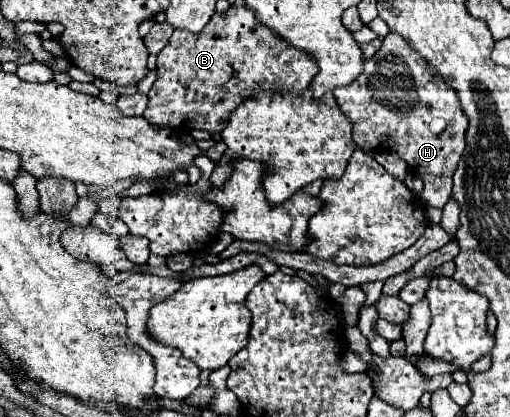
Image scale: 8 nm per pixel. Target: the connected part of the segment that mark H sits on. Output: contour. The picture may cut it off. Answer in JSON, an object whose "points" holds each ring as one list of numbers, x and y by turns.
{"points":[[387,34,373,58,363,62,361,74,351,84,335,90,335,98,343,114,353,122,353,140,361,150,395,150,409,168,423,178,425,186,421,200,435,208,443,208,447,204,451,196,451,178,457,170,461,152,465,150,465,130,469,120,463,114,455,90,445,84,439,72,431,72,431,66,419,52,415,52,399,34]]}

